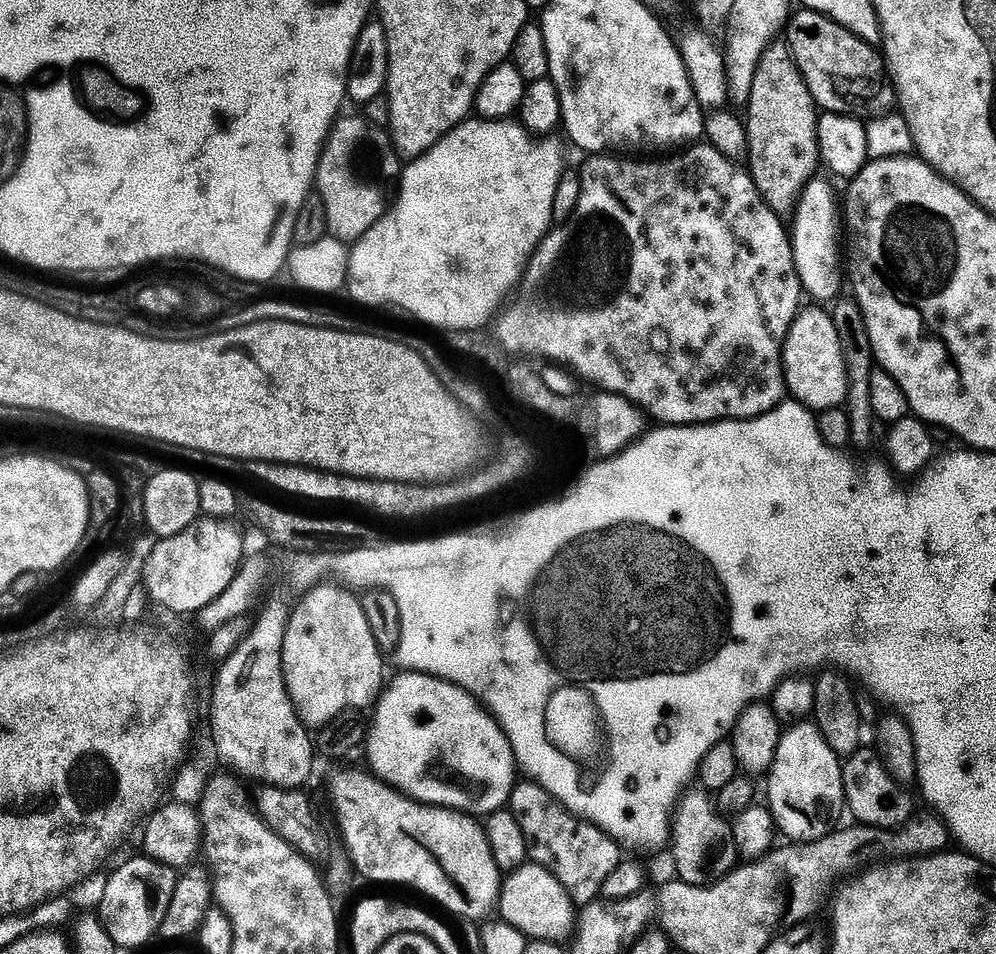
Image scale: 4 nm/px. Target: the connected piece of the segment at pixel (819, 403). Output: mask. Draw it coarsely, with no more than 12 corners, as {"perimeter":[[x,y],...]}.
{"perimeter":[[805,307],[784,341],[789,393],[819,414],[848,399],[838,330]]}

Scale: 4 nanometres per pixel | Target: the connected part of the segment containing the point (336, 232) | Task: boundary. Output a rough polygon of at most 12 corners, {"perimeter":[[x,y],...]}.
{"perimeter":[[337,119],[320,153],[315,187],[328,236],[351,246],[384,216],[352,184],[356,124]]}

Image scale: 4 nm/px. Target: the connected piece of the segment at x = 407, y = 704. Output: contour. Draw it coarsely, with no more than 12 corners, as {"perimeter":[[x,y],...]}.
{"perimeter":[[404,670],[374,705],[371,771],[473,818],[518,783],[476,697]]}

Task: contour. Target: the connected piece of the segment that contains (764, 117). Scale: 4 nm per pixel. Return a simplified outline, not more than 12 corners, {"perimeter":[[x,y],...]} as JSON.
{"perimeter":[[787,43],[765,49],[746,111],[747,171],[795,211],[822,164],[818,109]]}

